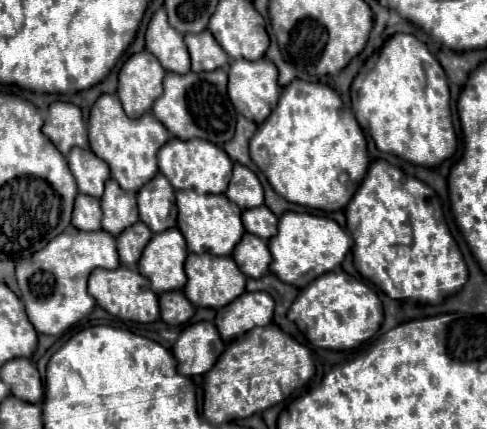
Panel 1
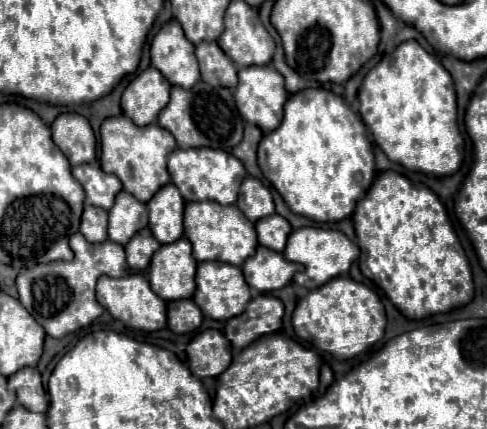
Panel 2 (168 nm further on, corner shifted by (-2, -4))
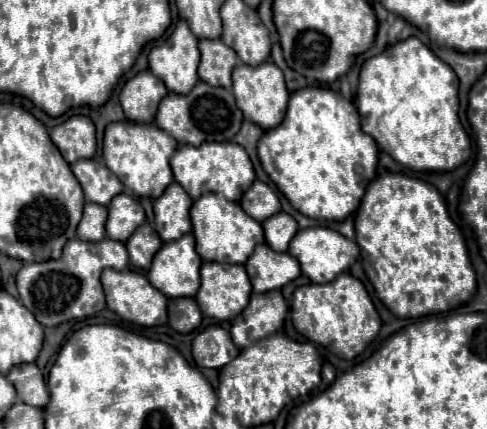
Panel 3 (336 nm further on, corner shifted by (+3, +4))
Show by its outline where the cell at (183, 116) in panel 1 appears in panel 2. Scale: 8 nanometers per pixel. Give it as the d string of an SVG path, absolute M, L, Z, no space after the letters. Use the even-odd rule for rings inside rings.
M202 80L194 84L190 90L172 86L170 104L158 114L158 124L168 132L172 132L178 148L208 146L224 152L230 152L242 140L242 128L244 128L232 92L228 88L214 88Z

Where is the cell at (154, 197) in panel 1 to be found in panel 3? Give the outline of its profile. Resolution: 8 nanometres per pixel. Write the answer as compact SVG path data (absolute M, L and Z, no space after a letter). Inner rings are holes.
M173 182L163 192L163 196L159 196L155 200L155 204L153 204L155 230L163 242L177 240L177 236L183 236L185 232L193 230L193 224L189 220L191 204L193 204L193 200L177 182Z

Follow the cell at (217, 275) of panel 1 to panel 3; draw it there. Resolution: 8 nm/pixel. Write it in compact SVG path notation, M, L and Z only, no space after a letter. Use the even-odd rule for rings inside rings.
M205 262L201 266L201 288L195 296L201 312L217 320L233 320L249 304L253 288L239 264Z

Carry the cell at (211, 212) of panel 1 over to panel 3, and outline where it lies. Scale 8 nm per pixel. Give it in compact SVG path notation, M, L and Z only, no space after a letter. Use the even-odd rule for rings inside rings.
M205 194L191 206L191 222L193 234L197 240L197 252L207 262L221 264L245 264L245 260L253 254L257 244L263 244L263 228L257 220L247 216L237 202L225 200L217 194Z

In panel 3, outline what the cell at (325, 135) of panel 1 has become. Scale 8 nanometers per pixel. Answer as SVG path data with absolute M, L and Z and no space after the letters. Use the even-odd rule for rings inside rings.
M303 88L293 92L285 120L277 128L267 130L259 140L259 160L291 206L309 218L333 222L345 220L359 208L365 188L375 178L377 156L377 142L369 134L361 132L359 112L353 102L329 88Z

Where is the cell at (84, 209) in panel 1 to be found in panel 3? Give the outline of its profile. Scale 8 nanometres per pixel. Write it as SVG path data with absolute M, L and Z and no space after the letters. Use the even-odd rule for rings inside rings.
M85 204L83 208L83 220L77 228L77 236L87 242L99 242L105 238L105 220L107 220L107 208L99 204Z

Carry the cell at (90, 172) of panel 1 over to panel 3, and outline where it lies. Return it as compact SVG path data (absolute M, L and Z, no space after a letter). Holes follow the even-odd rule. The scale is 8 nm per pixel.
M77 160L73 164L73 174L83 188L87 202L109 206L109 200L123 192L119 178L113 176L113 172L109 172L109 168L97 160Z

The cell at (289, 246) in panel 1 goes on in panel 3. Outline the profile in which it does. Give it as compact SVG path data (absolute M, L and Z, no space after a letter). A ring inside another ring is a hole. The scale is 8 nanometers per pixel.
M305 228L299 230L297 236L289 244L289 254L295 256L301 264L301 270L307 278L311 278L317 284L331 282L337 274L349 270L349 266L357 260L359 256L359 246L353 240L347 240L343 234L331 230L331 228Z

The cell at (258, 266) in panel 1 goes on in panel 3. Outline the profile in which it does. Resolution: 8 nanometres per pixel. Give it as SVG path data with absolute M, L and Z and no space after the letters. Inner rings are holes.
M259 244L245 264L255 292L269 292L293 282L299 274L299 262L287 252L275 252L267 244Z

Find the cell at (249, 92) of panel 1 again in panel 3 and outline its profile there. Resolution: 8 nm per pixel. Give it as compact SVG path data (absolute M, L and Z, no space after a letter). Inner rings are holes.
M269 60L251 68L247 64L237 64L233 70L233 96L237 106L241 108L245 120L261 126L263 130L275 128L285 118L285 108L289 102L289 90L283 80L283 72Z

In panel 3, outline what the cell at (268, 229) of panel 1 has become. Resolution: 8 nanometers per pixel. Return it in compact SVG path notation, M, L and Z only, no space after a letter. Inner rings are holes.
M279 212L277 216L271 216L269 220L263 222L263 230L265 230L265 242L277 250L277 252L287 252L289 242L293 240L293 236L297 234L299 226L293 220L293 216Z

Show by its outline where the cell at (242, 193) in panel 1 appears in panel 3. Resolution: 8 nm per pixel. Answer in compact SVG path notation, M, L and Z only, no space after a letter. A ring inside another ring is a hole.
M259 180L253 182L253 186L243 194L243 198L241 198L239 204L257 222L263 222L269 216L281 212L281 204L279 204L277 194L265 182L259 182Z

